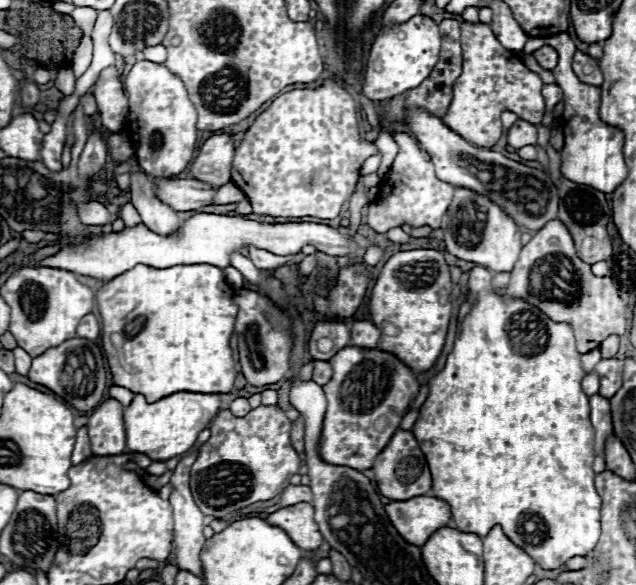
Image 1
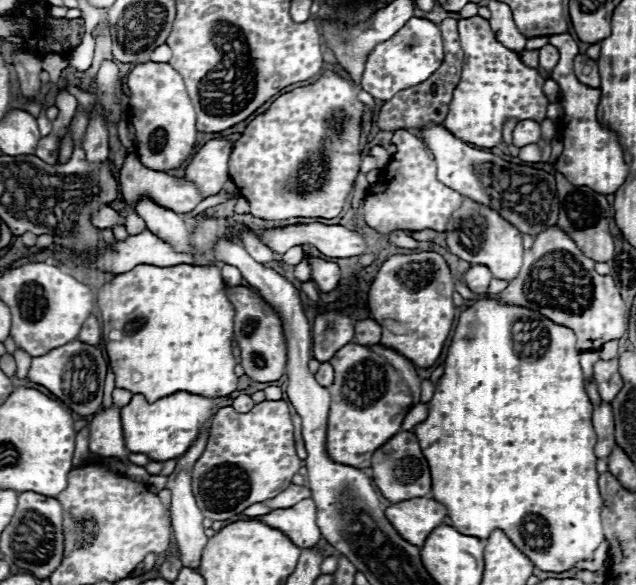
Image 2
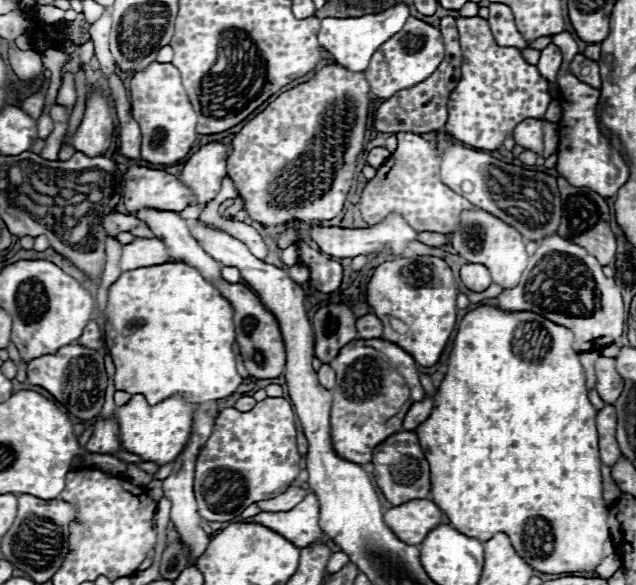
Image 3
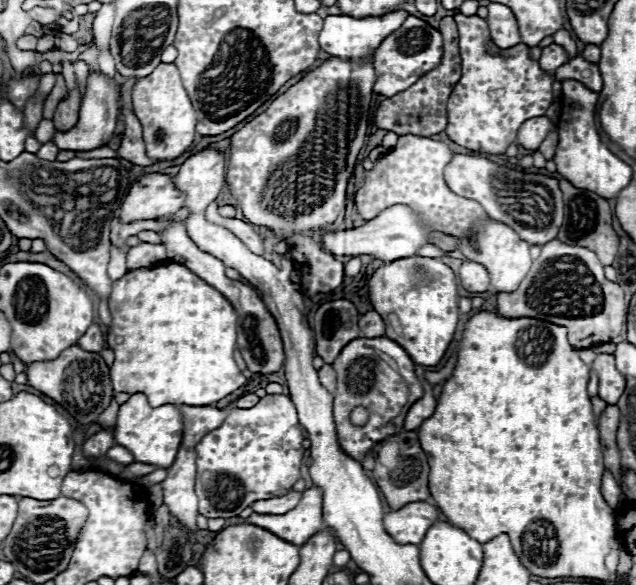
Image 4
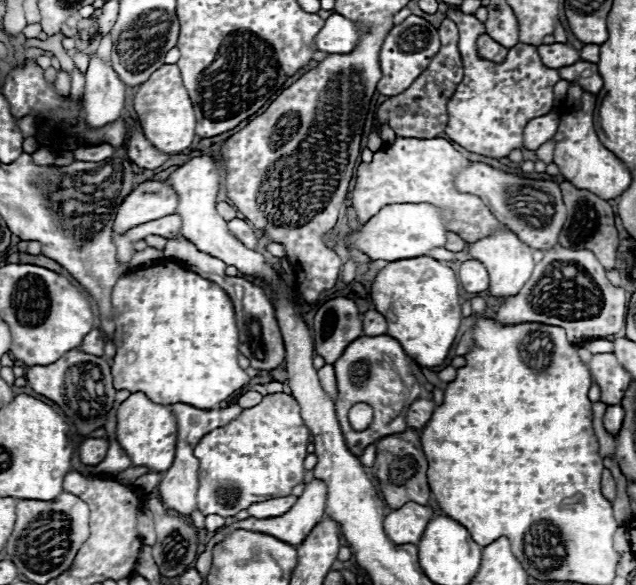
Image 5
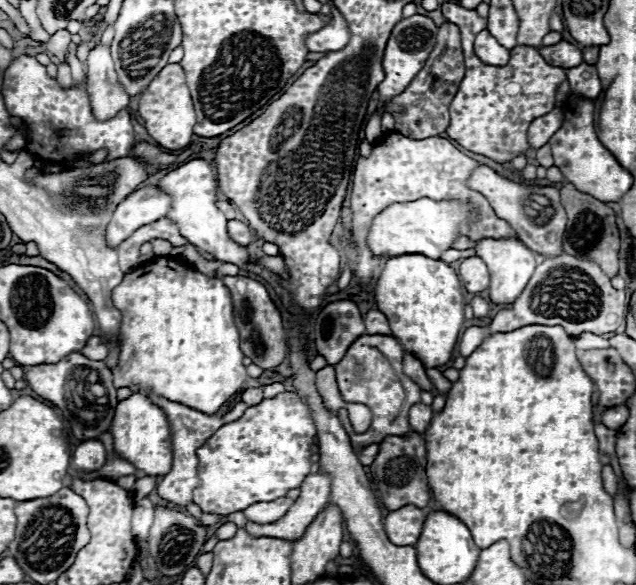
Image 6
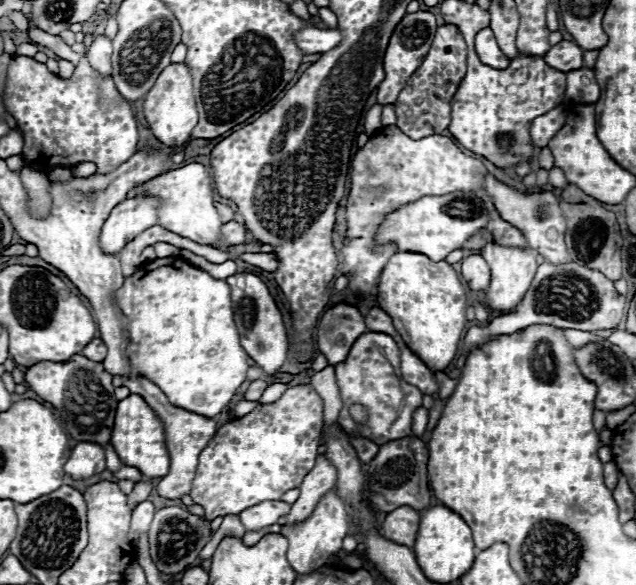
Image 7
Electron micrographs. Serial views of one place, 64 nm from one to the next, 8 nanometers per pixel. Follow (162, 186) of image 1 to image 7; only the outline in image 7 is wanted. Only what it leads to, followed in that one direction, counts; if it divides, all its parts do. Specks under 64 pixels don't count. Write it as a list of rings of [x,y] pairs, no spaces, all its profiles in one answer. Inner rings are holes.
[[[134,196],[120,202],[100,232],[102,250],[106,250],[106,254],[118,254],[136,234],[154,226],[160,204],[160,198],[154,196]]]

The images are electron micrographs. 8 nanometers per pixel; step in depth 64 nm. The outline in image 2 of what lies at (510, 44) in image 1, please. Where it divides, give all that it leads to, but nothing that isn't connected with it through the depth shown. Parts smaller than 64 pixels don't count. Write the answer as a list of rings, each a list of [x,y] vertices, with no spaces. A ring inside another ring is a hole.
[[[490,2],[488,4],[492,18],[490,18],[490,26],[496,34],[496,38],[510,50],[514,52],[522,52],[526,46],[526,36],[516,28],[514,20],[512,20],[512,12],[510,6],[506,6],[504,2]]]

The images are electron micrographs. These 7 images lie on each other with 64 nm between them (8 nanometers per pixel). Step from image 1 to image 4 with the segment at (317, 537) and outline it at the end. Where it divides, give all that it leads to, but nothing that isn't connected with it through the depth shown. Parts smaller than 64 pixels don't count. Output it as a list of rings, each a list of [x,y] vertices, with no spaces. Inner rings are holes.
[[[312,486],[304,490],[304,496],[294,510],[282,516],[252,514],[244,522],[266,528],[290,544],[302,546],[322,530],[322,492]]]

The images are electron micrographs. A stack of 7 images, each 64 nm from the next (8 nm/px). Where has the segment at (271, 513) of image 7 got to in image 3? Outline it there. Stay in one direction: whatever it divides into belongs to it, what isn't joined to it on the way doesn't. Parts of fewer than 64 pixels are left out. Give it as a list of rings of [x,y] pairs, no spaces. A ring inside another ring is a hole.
[[[290,486],[284,494],[270,498],[266,502],[258,502],[258,508],[264,512],[286,512],[286,510],[292,510],[298,502],[302,502],[306,494],[308,494],[308,490],[298,488],[298,486]]]

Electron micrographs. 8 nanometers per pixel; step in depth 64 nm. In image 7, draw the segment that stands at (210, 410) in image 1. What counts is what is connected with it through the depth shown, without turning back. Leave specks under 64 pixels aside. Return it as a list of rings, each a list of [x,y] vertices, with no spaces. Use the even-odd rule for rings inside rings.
[[[132,394],[120,400],[120,410],[116,410],[116,422],[112,428],[112,446],[120,456],[120,460],[128,466],[138,468],[144,478],[160,478],[168,474],[170,456],[166,450],[164,424],[142,396]],[[118,412],[120,412],[120,418],[118,418]]]

